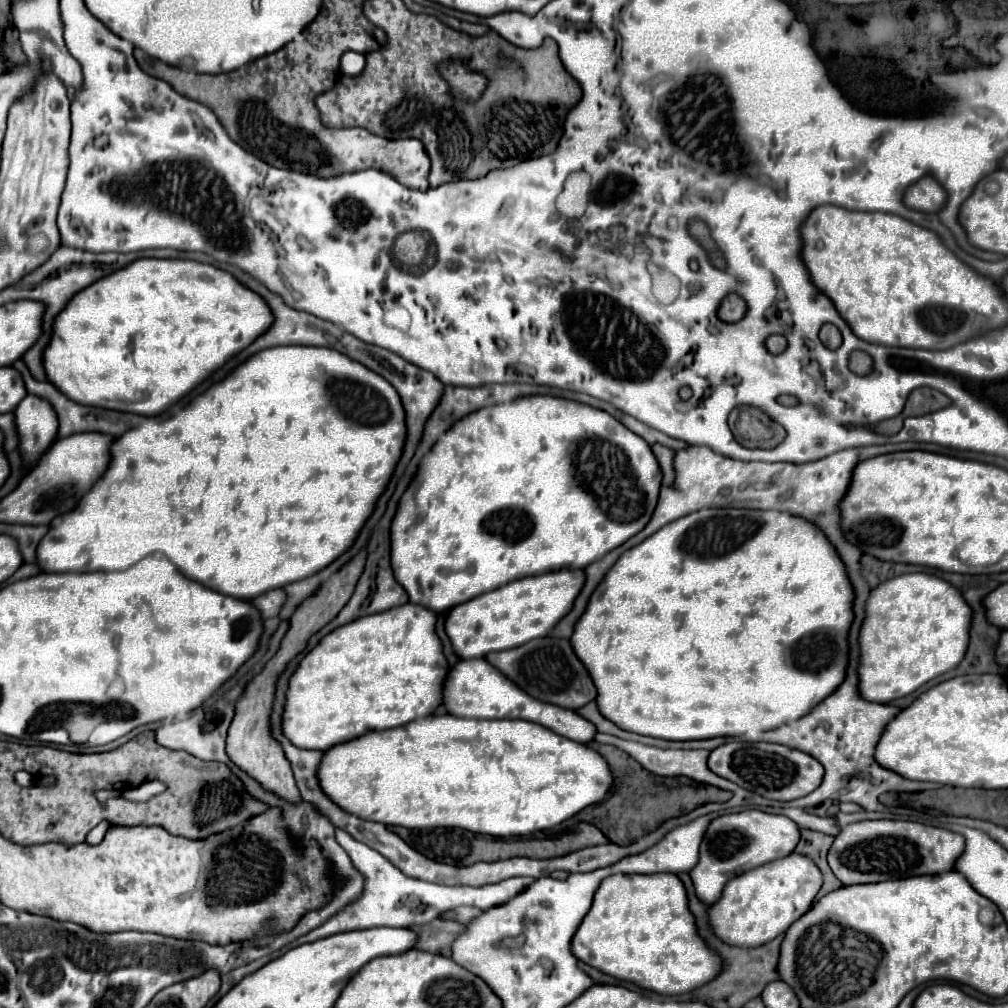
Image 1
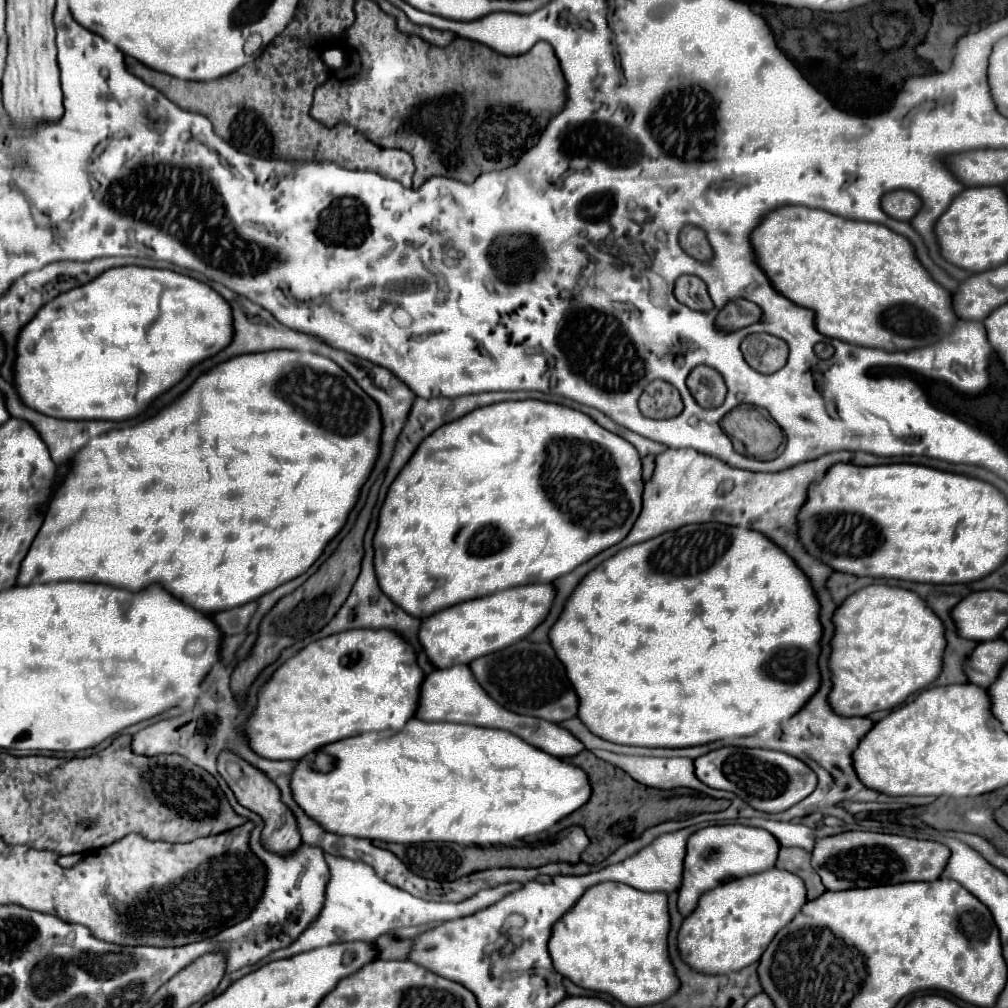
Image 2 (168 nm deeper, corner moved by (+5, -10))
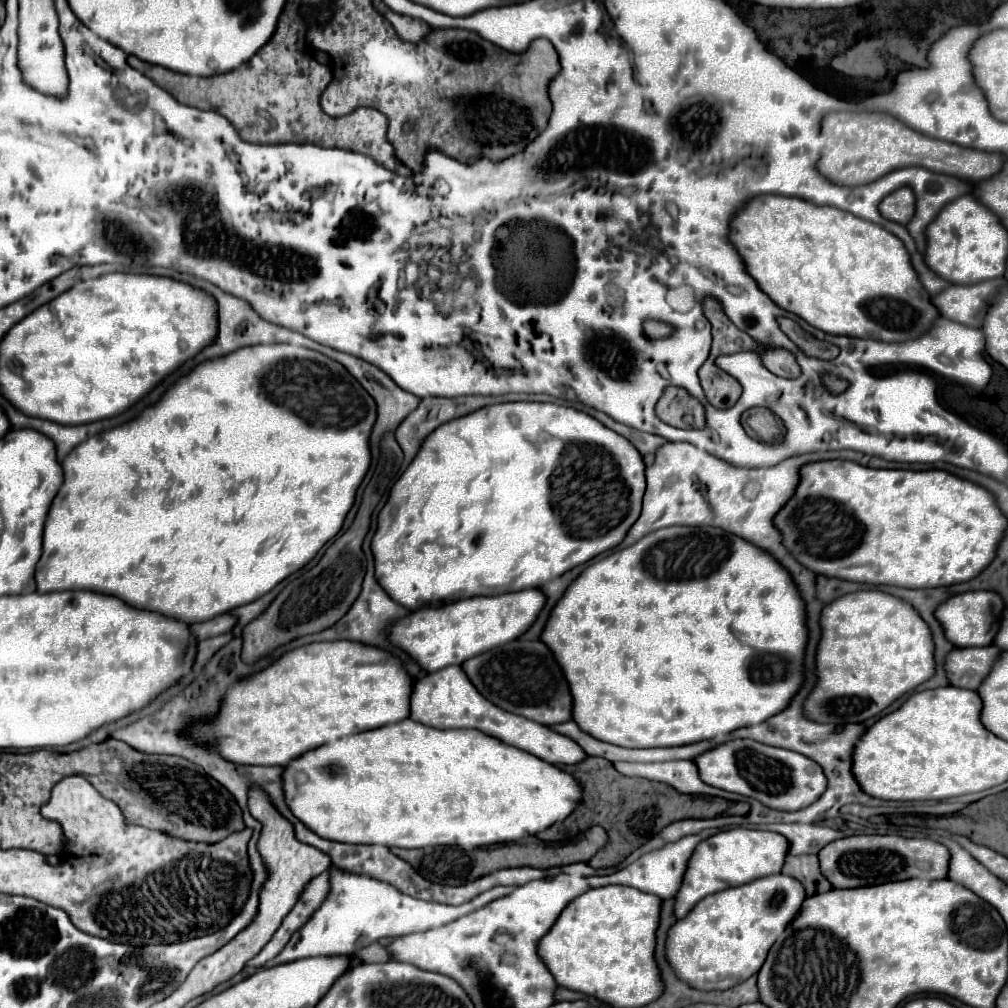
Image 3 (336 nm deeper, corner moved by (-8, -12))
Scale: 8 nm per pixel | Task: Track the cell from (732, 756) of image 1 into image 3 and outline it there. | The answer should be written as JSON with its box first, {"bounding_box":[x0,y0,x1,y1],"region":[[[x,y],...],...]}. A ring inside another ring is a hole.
{"bounding_box":[694,739,826,811],"region":[[[732,739],[718,745],[712,751],[706,751],[694,759],[700,771],[700,779],[712,787],[740,793],[752,797],[762,805],[778,811],[800,811],[812,805],[826,791],[826,775],[822,767],[812,759],[770,745],[762,745],[750,739]]]}

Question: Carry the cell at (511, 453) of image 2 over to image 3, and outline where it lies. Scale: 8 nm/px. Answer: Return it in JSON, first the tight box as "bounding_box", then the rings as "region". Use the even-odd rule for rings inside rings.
{"bounding_box":[372,403,646,611],"region":[[[502,403],[502,405],[488,405],[486,409],[478,409],[478,413],[470,413],[470,417],[460,417],[458,421],[450,421],[436,429],[426,437],[426,445],[418,451],[418,457],[408,465],[402,477],[394,483],[388,503],[380,511],[378,517],[378,531],[372,539],[372,551],[376,559],[376,577],[378,583],[410,611],[416,611],[420,601],[432,599],[446,599],[454,593],[464,593],[466,597],[476,595],[502,595],[510,591],[522,591],[530,587],[540,587],[566,571],[594,559],[596,555],[620,545],[630,531],[630,525],[636,523],[642,511],[642,497],[646,491],[646,465],[642,455],[634,445],[596,421],[594,417],[570,409],[560,407],[554,403]]]}

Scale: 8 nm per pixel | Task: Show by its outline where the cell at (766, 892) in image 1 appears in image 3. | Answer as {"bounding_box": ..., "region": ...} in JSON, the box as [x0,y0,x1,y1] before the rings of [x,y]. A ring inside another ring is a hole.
{"bounding_box":[666,873,804,991],"region":[[[782,873],[718,891],[704,897],[688,917],[668,931],[666,957],[676,975],[688,985],[702,991],[730,989],[758,973],[770,947],[798,915],[804,899],[802,883]]]}

